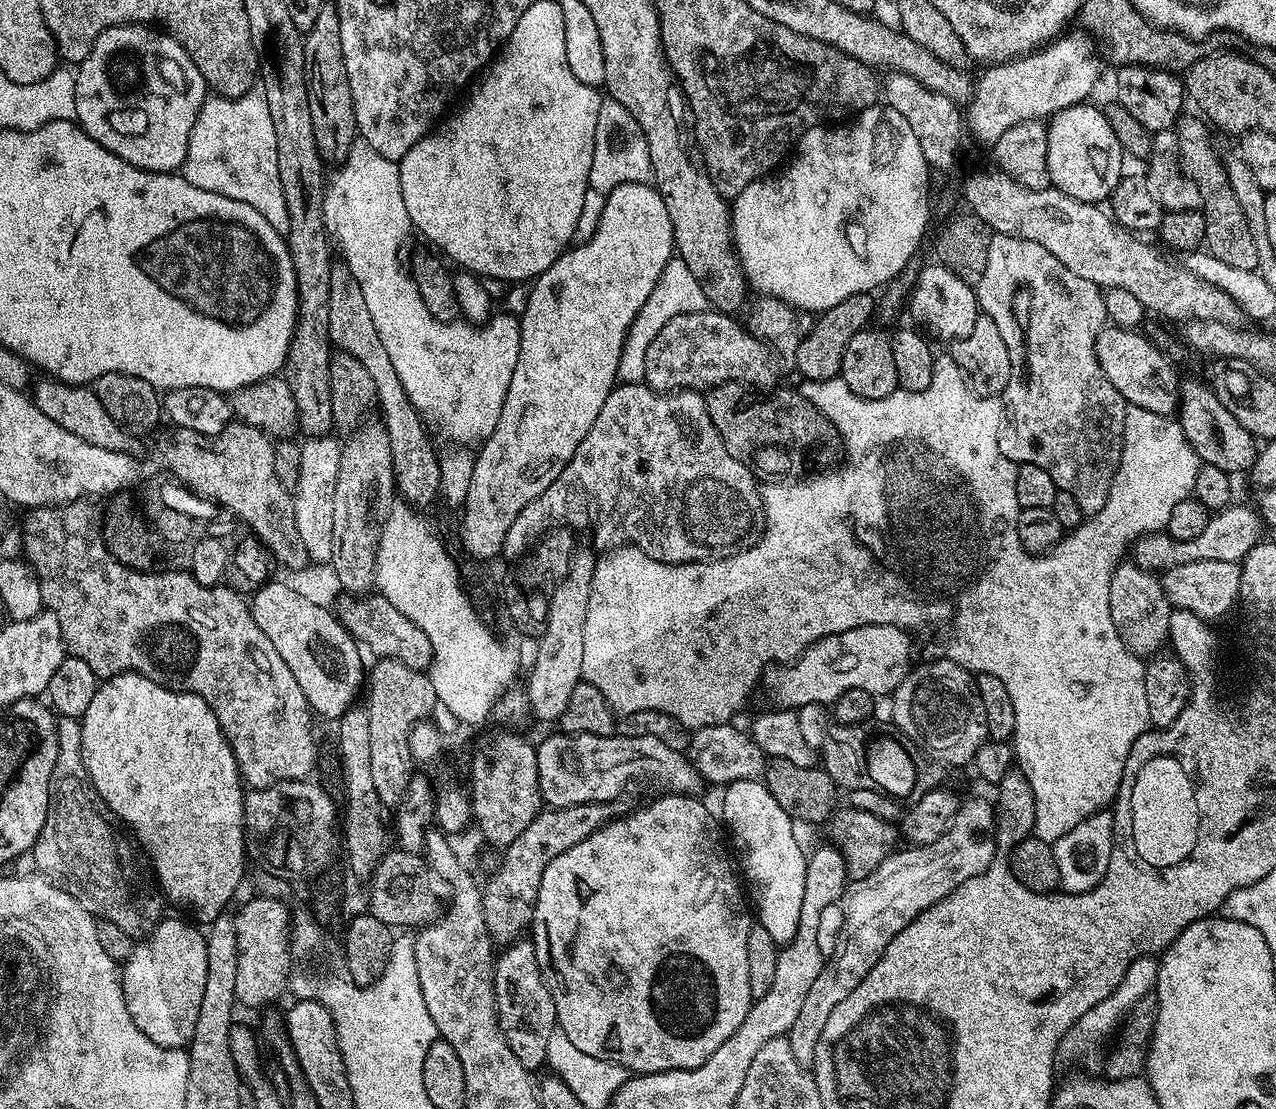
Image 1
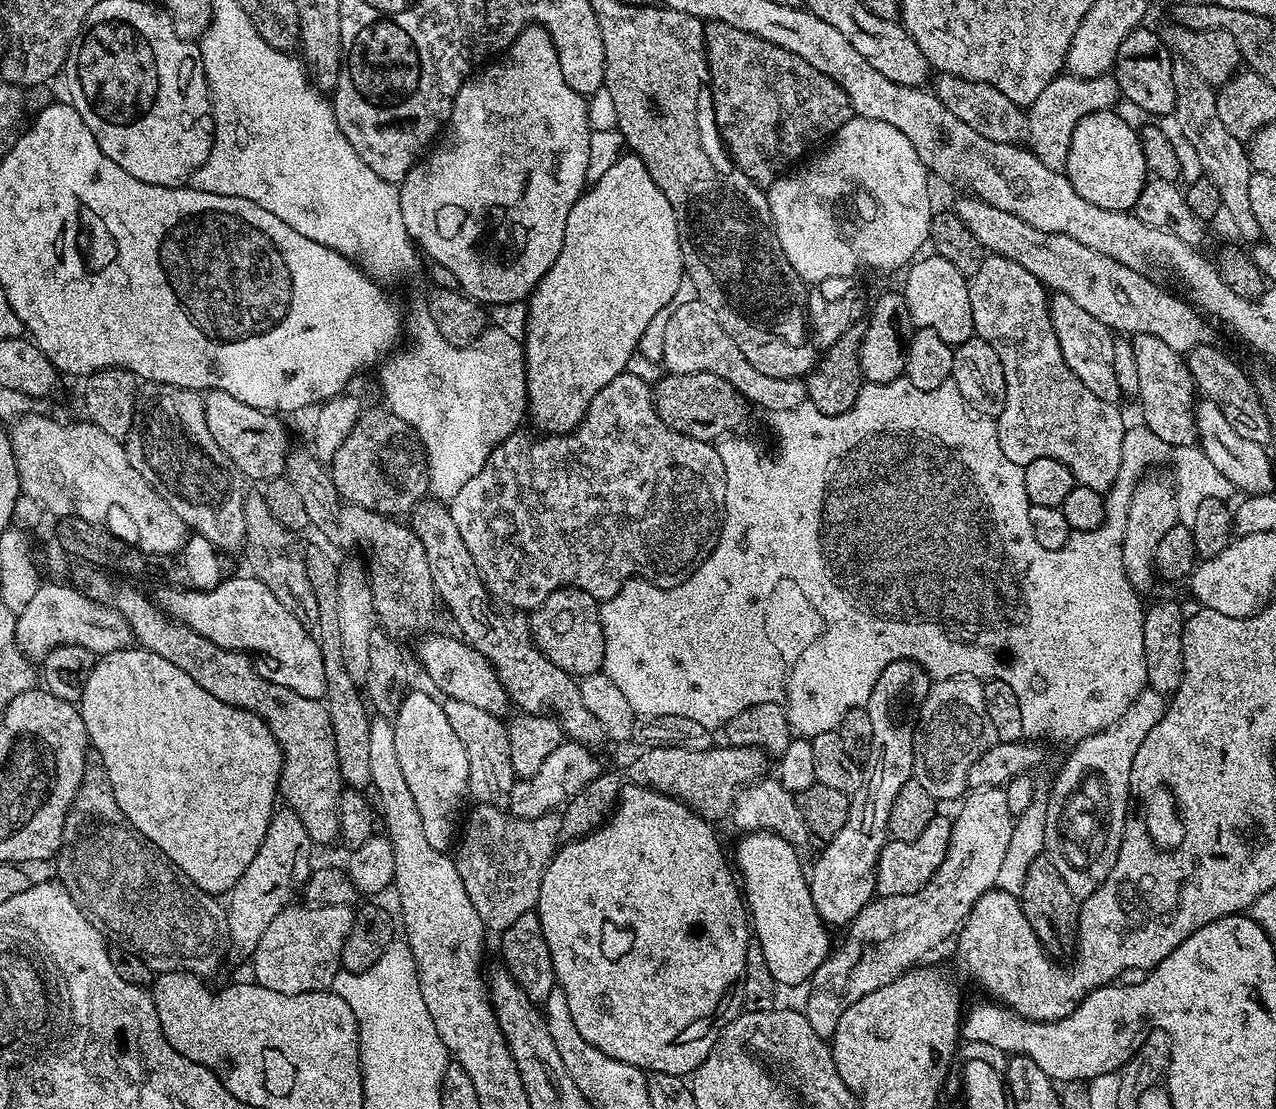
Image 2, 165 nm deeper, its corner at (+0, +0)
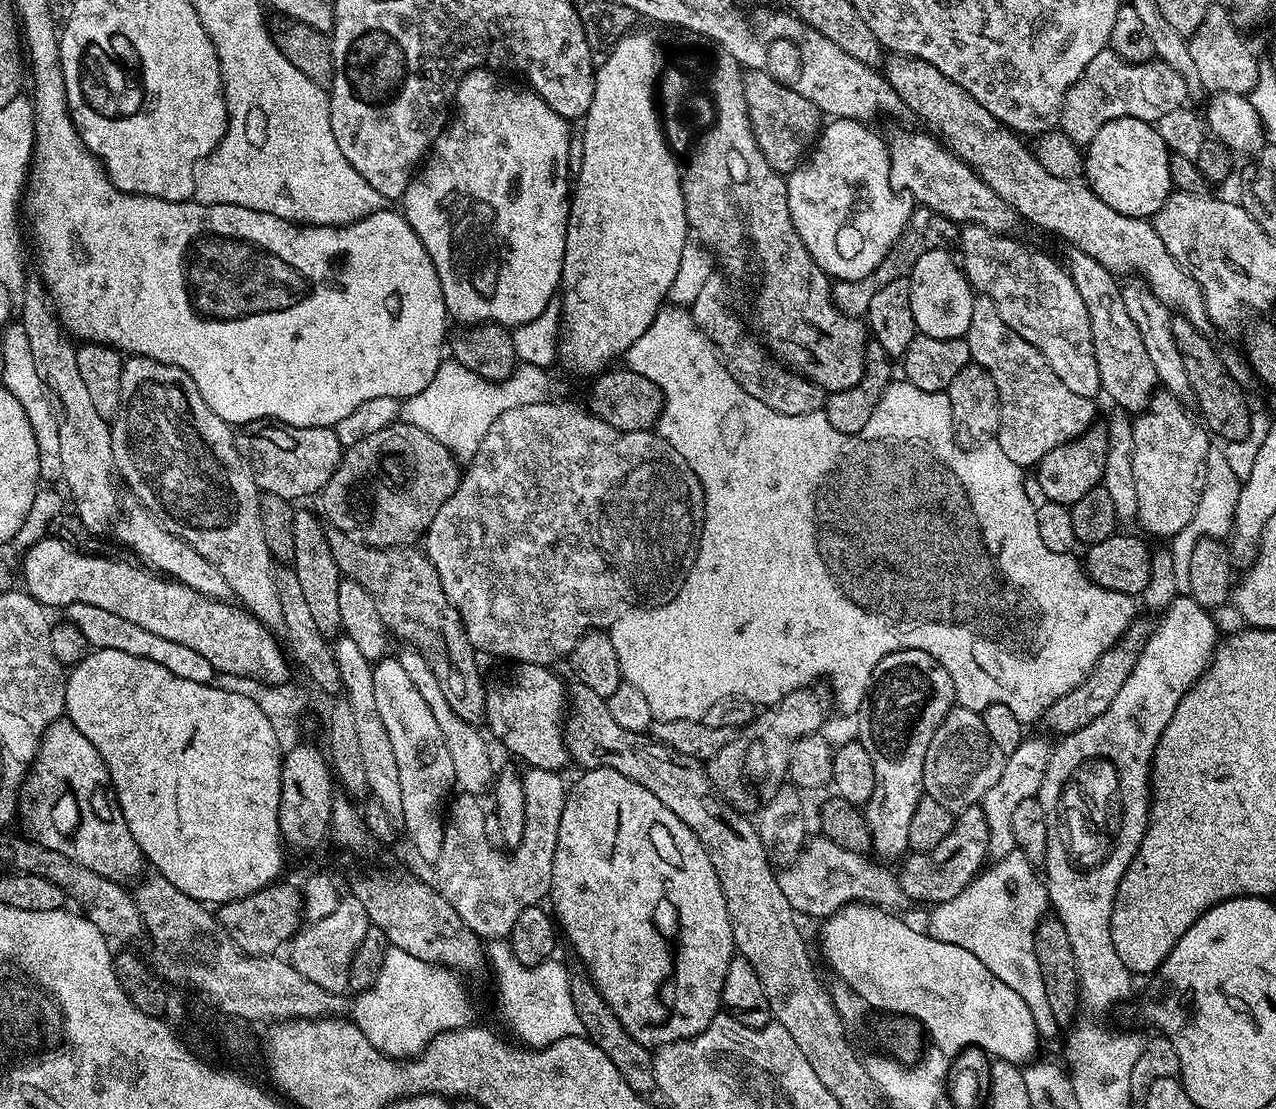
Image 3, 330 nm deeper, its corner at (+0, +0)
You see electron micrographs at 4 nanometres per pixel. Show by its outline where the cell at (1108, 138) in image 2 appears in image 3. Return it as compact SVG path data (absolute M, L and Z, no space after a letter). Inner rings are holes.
M1123 116L1114 122L1106 122L1106 126L1102 126L1102 130L1098 130L1098 134L1094 134L1094 138L1086 145L1084 152L1086 183L1094 190L1094 194L1098 194L1098 198L1102 198L1102 202L1106 202L1106 206L1118 210L1118 214L1151 218L1174 190L1170 178L1169 155L1162 134L1158 134L1158 130L1153 125L1145 120Z

